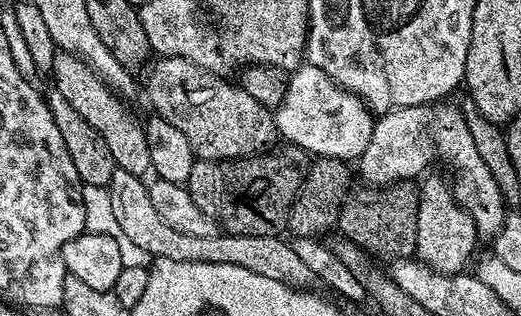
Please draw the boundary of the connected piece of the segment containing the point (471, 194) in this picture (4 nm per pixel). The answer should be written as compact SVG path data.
M440 105L434 111L433 146L439 154L452 166L459 170L459 175L453 178L455 198L469 212L475 225L476 235L480 239L494 239L503 226L505 203L503 193L497 188L497 180L493 180L493 172L485 168L485 160L477 153L477 144L473 144L473 136L469 136L469 128L463 119L462 109Z

